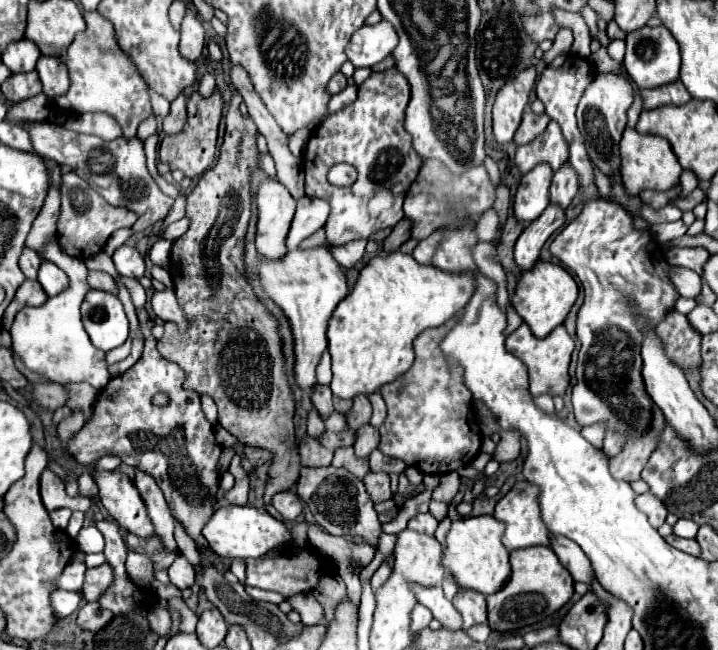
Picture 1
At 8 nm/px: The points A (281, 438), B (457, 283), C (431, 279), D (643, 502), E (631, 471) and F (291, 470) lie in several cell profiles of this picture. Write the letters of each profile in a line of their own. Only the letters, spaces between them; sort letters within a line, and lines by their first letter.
A F
B C
D
E

